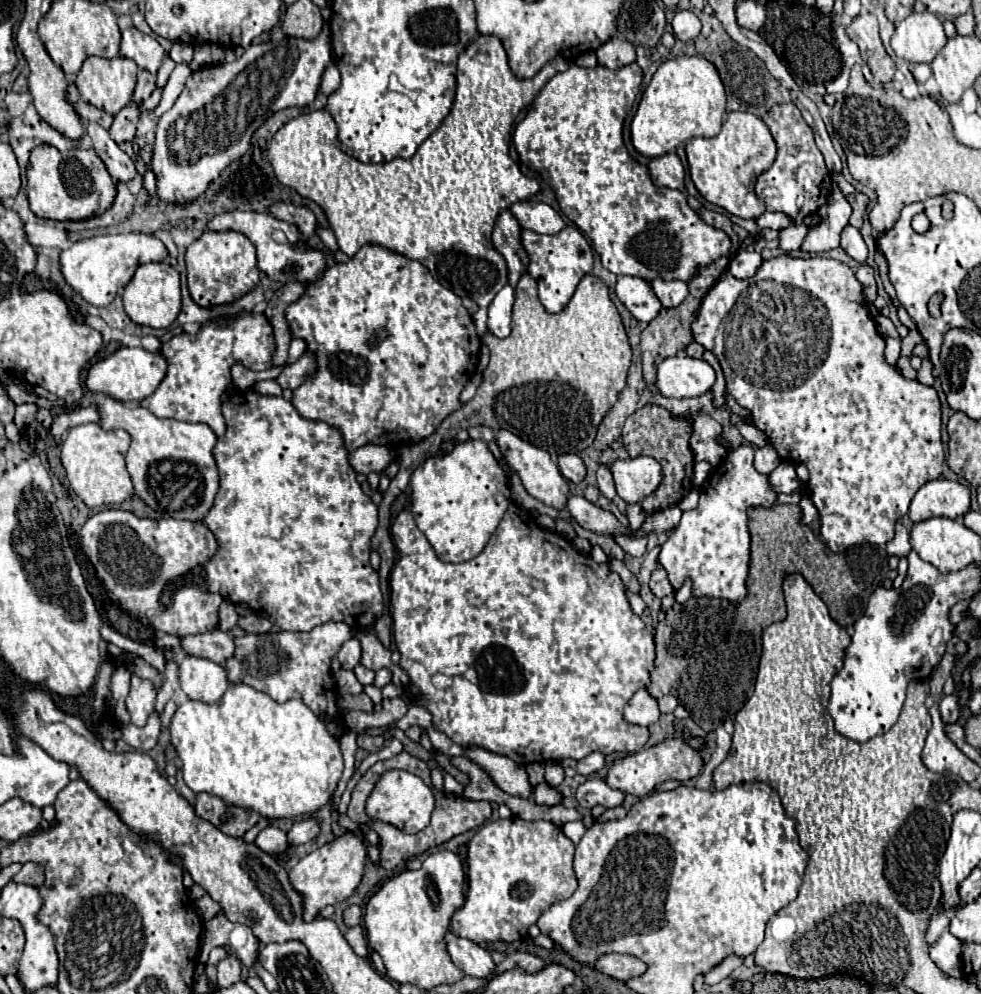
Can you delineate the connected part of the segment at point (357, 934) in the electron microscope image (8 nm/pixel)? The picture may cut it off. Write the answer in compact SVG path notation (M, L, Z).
M362 926L348 928L346 940L348 940L348 944L352 946L352 950L354 950L358 956L364 956L364 958L368 956L368 942L366 942L366 936L364 936Z

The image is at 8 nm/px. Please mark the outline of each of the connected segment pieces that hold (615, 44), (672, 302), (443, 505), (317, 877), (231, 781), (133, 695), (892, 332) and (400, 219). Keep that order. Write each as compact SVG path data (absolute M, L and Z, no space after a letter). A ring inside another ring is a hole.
M614 36L596 50L596 58L598 58L600 66L606 66L606 68L614 70L614 68L632 64L636 60L636 50L630 42Z
M654 280L652 288L654 288L654 294L658 296L658 300L664 308L676 308L688 296L688 286L680 280L672 280L672 282Z
M484 440L456 444L450 452L430 456L410 476L412 516L442 562L476 558L510 506L508 478Z
M358 824L356 830L346 830L344 834L336 836L332 842L304 856L290 870L290 882L294 890L298 890L304 898L304 920L314 920L324 906L328 904L336 906L344 902L358 888L364 866L366 866L366 858L368 858L366 842L364 842L366 832L368 832L368 824Z
M246 684L230 686L216 704L184 702L172 716L170 734L176 754L182 760L184 782L194 792L214 794L230 806L254 808L262 818L300 818L316 814L330 802L344 770L338 740L328 734L324 722L310 712L310 708L300 700L278 704Z
M132 674L132 688L126 698L126 708L132 716L132 724L144 726L148 716L154 712L154 702L156 702L156 688L152 686L152 682Z
M876 316L876 328L878 328L878 332L886 338L886 336L892 336L892 338L900 338L898 336L898 332L896 332L896 326L892 324L892 320L890 318L886 318L886 316Z
M478 36L478 38L476 38L474 42L470 42L470 44L466 46L466 50L458 56L456 98L454 98L454 104L452 104L450 114L444 118L444 122L440 124L440 128L434 130L434 132L418 146L416 154L410 158L410 164L408 164L408 160L402 160L402 158L394 158L392 162L382 162L382 164L362 164L360 160L348 156L348 154L342 152L340 146L338 146L338 140L336 140L338 128L336 128L334 118L332 118L326 110L314 110L314 112L302 114L302 116L298 116L298 118L292 118L290 122L286 122L286 124L272 136L270 146L268 146L267 149L267 157L268 160L270 160L270 164L272 164L272 168L274 168L276 178L278 178L282 184L286 184L286 186L298 190L302 196L314 200L318 206L324 208L324 212L326 212L326 216L328 216L328 222L330 222L330 228L334 230L336 240L338 240L338 246L340 246L340 250L342 250L344 254L354 256L362 246L366 246L366 244L378 244L378 246L384 246L384 248L392 250L392 252L396 252L396 254L402 254L402 256L406 256L406 258L420 260L420 262L424 260L424 266L430 268L430 274L432 274L444 288L452 290L452 292L454 292L456 296L460 296L460 298L468 296L468 298L472 298L472 300L478 304L478 312L474 314L474 326L476 326L478 336L484 336L484 334L488 332L486 310L488 310L490 302L494 300L494 296L500 292L500 288L508 282L506 260L502 258L500 252L496 252L496 248L494 248L494 244L492 244L492 240L490 240L492 230L494 230L494 220L496 220L498 212L502 212L502 208L508 208L508 206L514 204L514 202L528 200L530 196L534 196L534 194L540 190L538 182L532 180L532 178L526 178L526 176L520 172L518 164L516 164L516 162L510 158L510 154L508 154L512 126L514 126L514 120L516 120L516 116L520 114L520 110L522 110L524 106L528 106L528 104L534 100L534 96L542 90L542 86L544 86L554 74L558 74L558 72L562 72L562 70L566 70L566 68L568 68L568 62L566 62L562 56L556 56L556 58L554 58L552 62L548 62L534 78L530 78L530 80L518 80L518 78L510 72L510 68L508 68L508 58L506 58L506 50L504 50L502 42L500 42L496 36Z

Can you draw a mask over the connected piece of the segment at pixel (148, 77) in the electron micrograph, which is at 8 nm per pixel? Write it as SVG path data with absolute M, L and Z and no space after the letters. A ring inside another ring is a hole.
M140 70L140 72L138 72L138 84L136 84L136 90L134 90L132 100L134 100L134 102L146 100L146 98L154 92L154 88L156 88L156 76L152 76L152 74L146 72L146 70Z

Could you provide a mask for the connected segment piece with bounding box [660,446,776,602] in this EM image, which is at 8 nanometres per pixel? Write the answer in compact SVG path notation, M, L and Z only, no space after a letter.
M740 446L712 470L708 486L700 490L700 504L682 514L678 528L670 534L660 550L660 564L670 576L670 584L678 590L686 576L694 582L694 596L712 596L738 602L746 596L746 576L750 562L750 534L746 526L748 506L770 508L776 492L754 464L752 446Z

